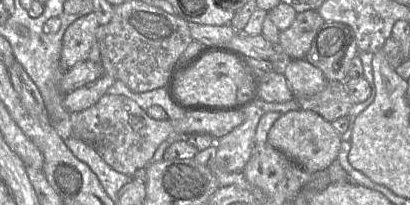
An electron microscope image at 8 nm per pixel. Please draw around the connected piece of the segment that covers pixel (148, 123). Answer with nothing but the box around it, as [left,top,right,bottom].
[70,94,243,176]

